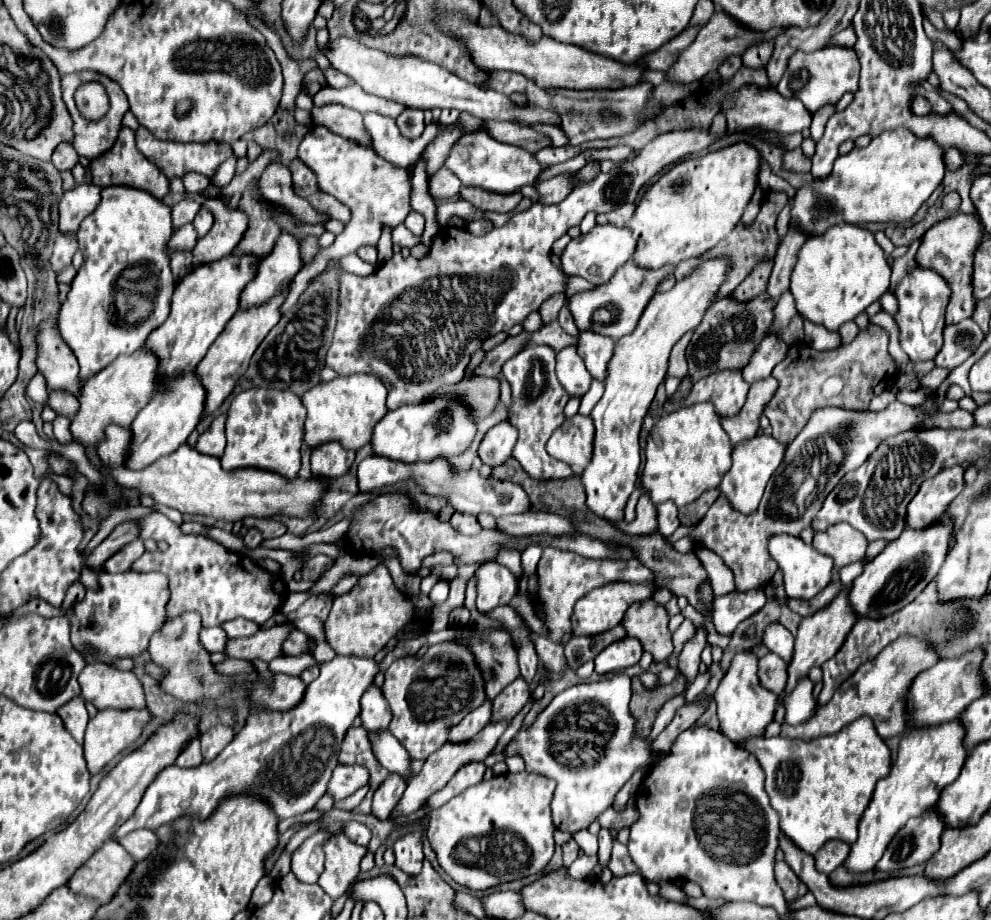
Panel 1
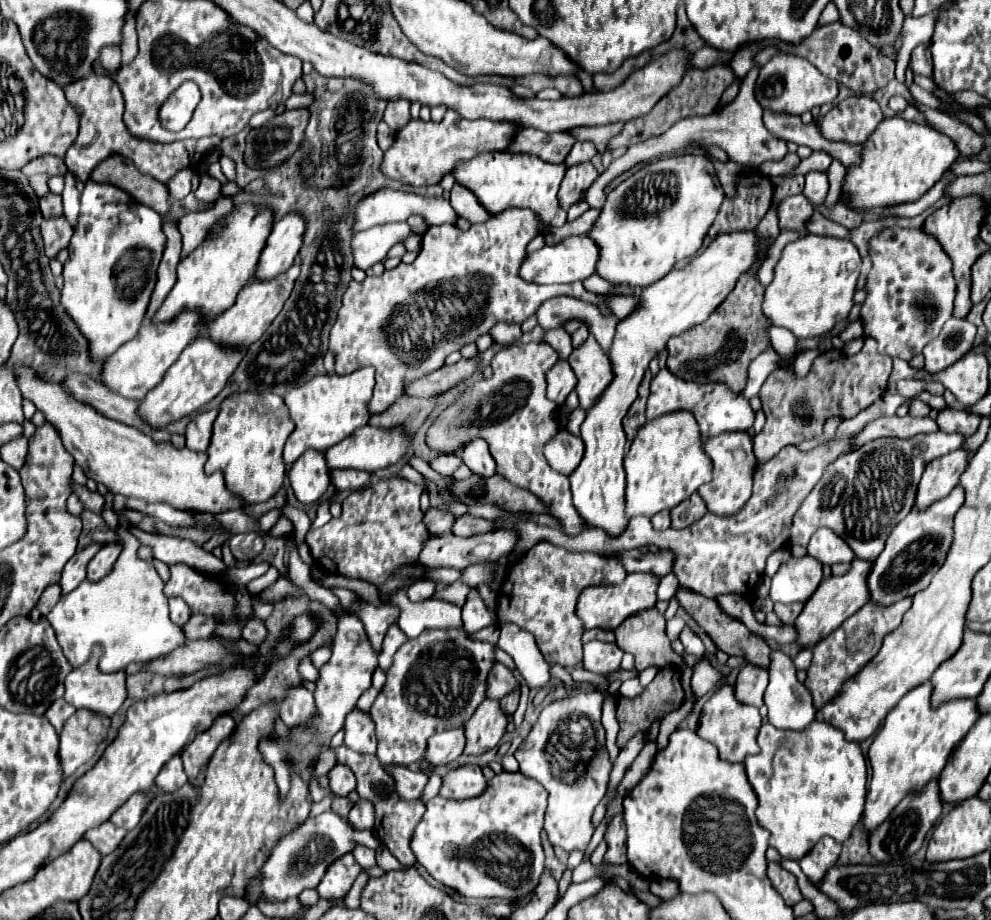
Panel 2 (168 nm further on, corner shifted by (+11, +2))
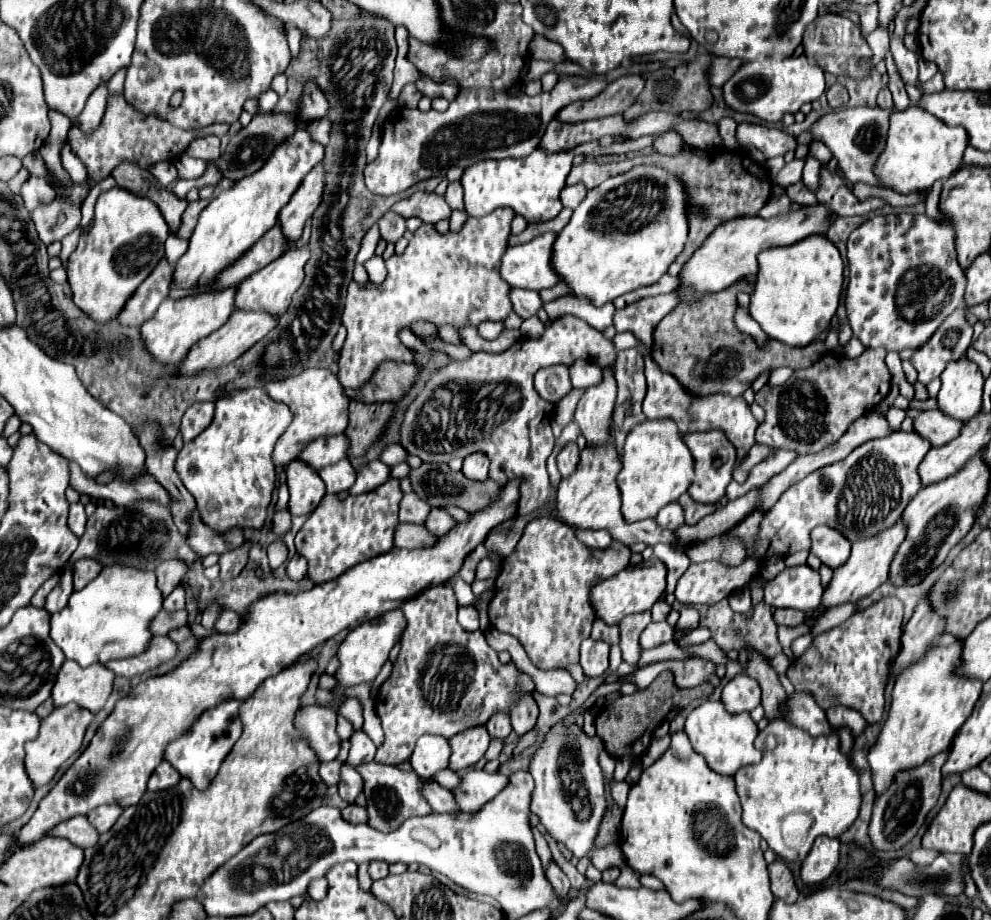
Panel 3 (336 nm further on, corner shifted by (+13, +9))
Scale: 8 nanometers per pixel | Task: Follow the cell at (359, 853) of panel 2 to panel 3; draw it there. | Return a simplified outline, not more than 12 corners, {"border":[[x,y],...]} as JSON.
{"border":[[383,861],[369,863],[371,879],[387,877],[389,865]]}

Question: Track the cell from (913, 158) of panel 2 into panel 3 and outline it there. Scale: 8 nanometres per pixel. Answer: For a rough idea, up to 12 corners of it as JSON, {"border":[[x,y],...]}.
{"border":[[907,107],[891,113],[879,187],[901,195],[947,179],[963,127]]}

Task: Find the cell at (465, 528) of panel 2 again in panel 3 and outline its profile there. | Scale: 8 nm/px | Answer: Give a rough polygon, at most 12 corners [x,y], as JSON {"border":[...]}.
{"border":[[431,509],[425,527],[447,535],[455,519],[445,509]]}

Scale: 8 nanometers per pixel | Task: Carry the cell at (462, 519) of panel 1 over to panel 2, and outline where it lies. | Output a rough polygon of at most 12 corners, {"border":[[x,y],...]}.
{"border":[[435,508],[423,512],[429,534],[445,534],[453,516]]}

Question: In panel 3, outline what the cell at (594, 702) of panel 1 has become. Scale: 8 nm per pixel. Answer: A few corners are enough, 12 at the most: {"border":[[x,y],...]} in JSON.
{"border":[[561,719],[529,763],[531,811],[599,871],[625,865],[593,849],[607,807],[599,735]]}

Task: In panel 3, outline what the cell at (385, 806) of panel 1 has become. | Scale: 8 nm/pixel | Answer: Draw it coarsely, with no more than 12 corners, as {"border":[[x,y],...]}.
{"border":[[355,803],[341,811],[349,823],[367,823],[365,807]]}

